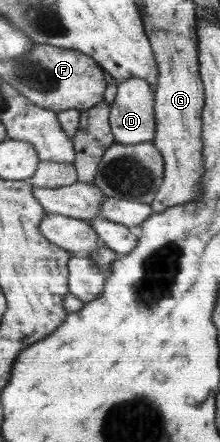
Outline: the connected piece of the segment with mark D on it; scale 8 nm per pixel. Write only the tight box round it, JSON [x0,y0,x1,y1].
[109,78,156,143]

